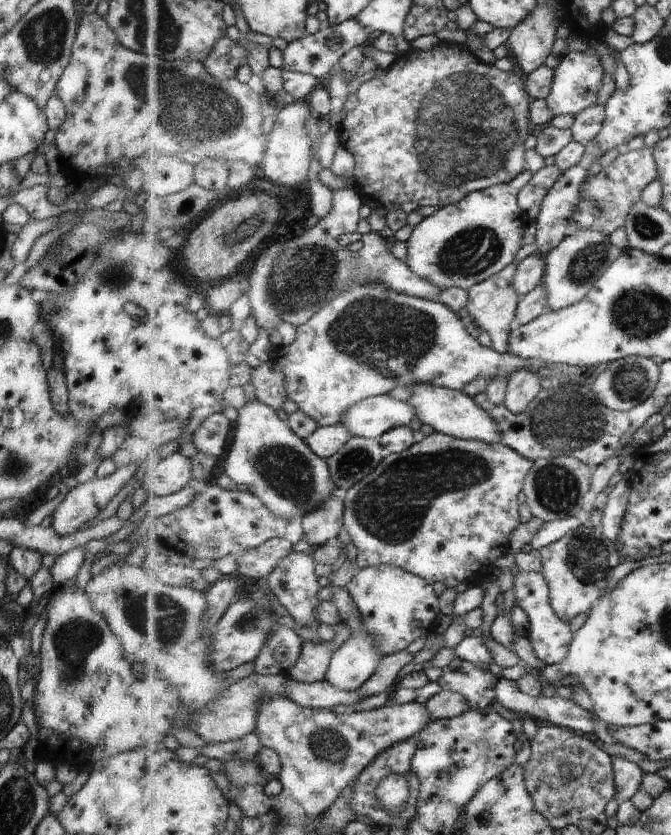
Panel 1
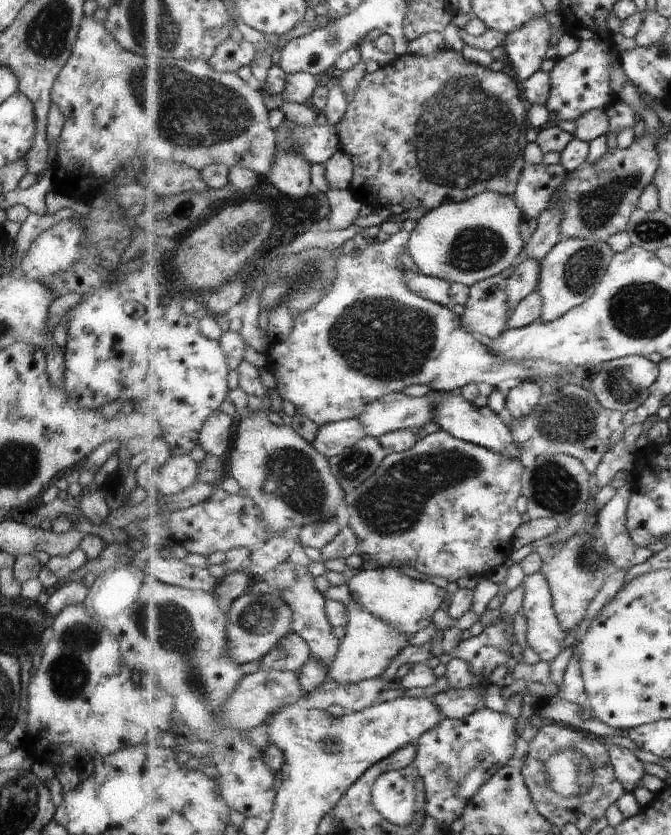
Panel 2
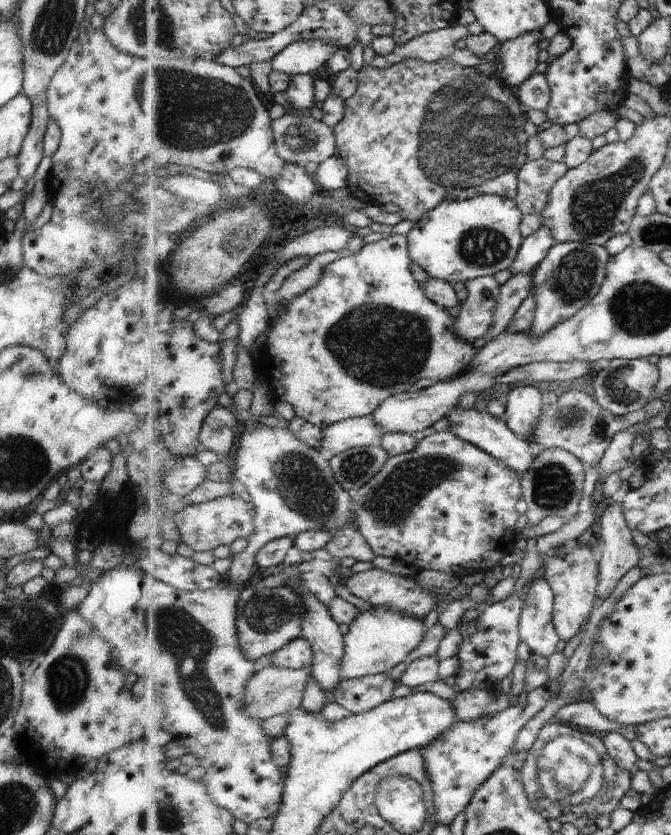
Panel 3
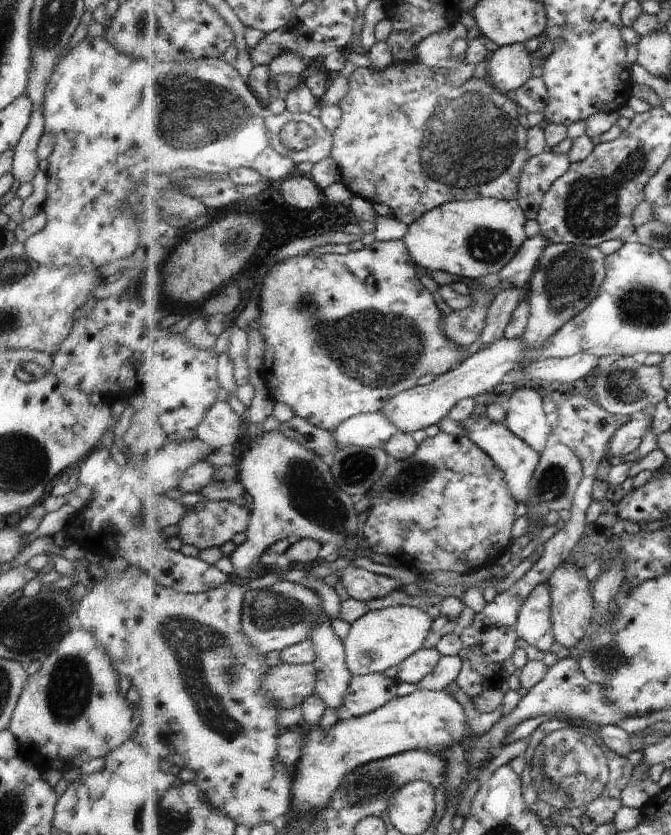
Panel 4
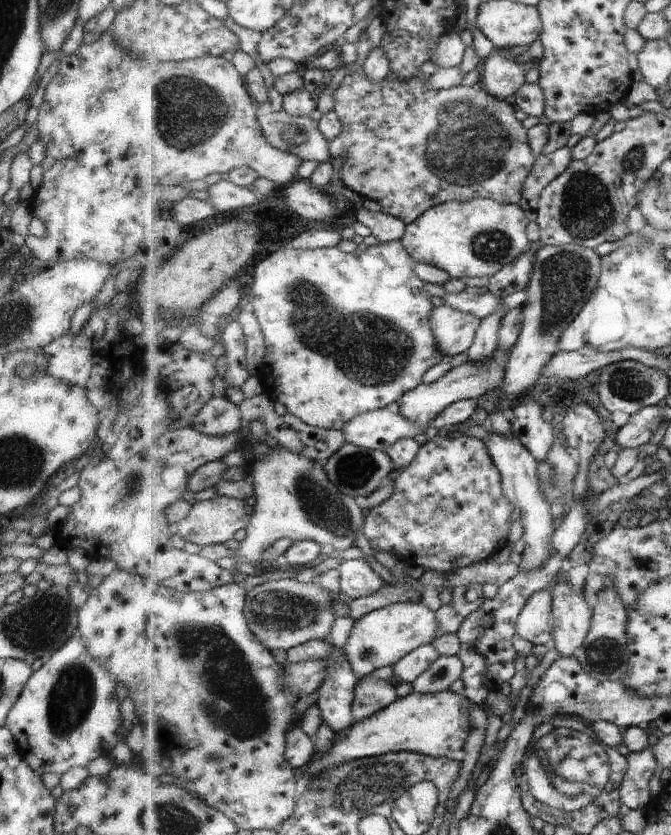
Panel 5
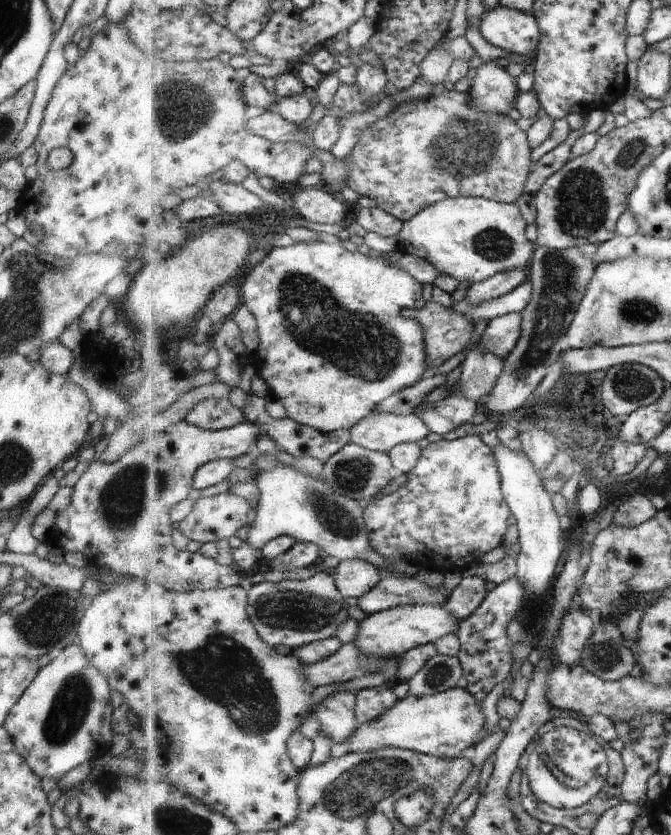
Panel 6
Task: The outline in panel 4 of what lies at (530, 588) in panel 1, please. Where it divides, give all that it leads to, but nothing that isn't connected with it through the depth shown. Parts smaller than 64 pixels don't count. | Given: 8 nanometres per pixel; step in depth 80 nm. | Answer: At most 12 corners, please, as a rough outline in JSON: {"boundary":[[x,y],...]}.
{"boundary":[[533,590],[519,614],[522,643],[549,653],[552,591]]}

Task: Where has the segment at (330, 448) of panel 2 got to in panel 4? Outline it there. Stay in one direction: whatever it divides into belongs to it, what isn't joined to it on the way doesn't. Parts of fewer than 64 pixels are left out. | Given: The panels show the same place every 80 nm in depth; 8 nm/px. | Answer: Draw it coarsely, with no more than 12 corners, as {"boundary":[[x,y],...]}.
{"boundary":[[383,412],[361,414],[333,431],[338,449],[383,449],[403,430]]}

